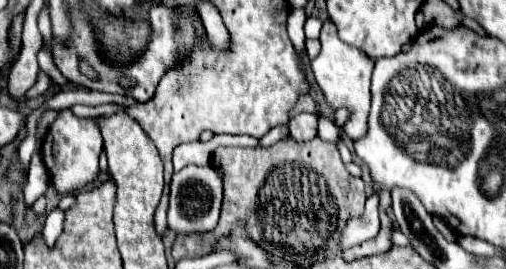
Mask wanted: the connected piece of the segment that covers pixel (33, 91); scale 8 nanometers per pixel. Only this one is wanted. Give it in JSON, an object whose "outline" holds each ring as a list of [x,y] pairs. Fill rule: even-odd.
{"outline":[[[40,70],[36,84],[34,84],[24,96],[26,96],[26,98],[38,98],[38,96],[42,96],[48,88],[50,88],[50,78],[48,78],[48,74],[46,74],[44,70]]]}

